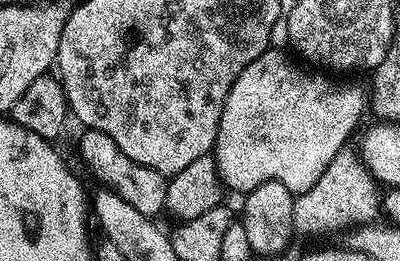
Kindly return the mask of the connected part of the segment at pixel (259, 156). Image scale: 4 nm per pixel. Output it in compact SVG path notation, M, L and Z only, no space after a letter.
M269 48L257 56L257 60L237 76L221 112L213 157L219 181L228 191L248 192L266 181L280 181L294 196L304 194L321 180L321 172L325 172L333 156L345 148L347 137L354 132L363 110L365 114L364 91L362 94L355 86L334 86L323 72L306 74L302 65L291 66L290 60L275 49Z

